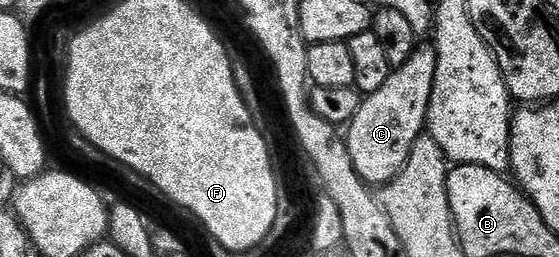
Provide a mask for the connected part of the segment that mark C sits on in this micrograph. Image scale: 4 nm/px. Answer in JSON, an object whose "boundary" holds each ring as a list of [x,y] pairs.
{"boundary":[[[419,46],[411,54],[411,58],[407,58],[407,62],[403,62],[403,66],[393,70],[393,73],[387,78],[387,82],[383,82],[380,90],[375,90],[375,94],[362,99],[355,118],[349,121],[347,131],[344,133],[345,145],[349,148],[351,162],[355,162],[355,170],[361,175],[361,179],[366,184],[384,186],[390,180],[395,179],[403,170],[403,166],[413,149],[413,143],[426,131],[431,90],[435,86],[436,65],[436,47],[425,48],[425,46]]]}

